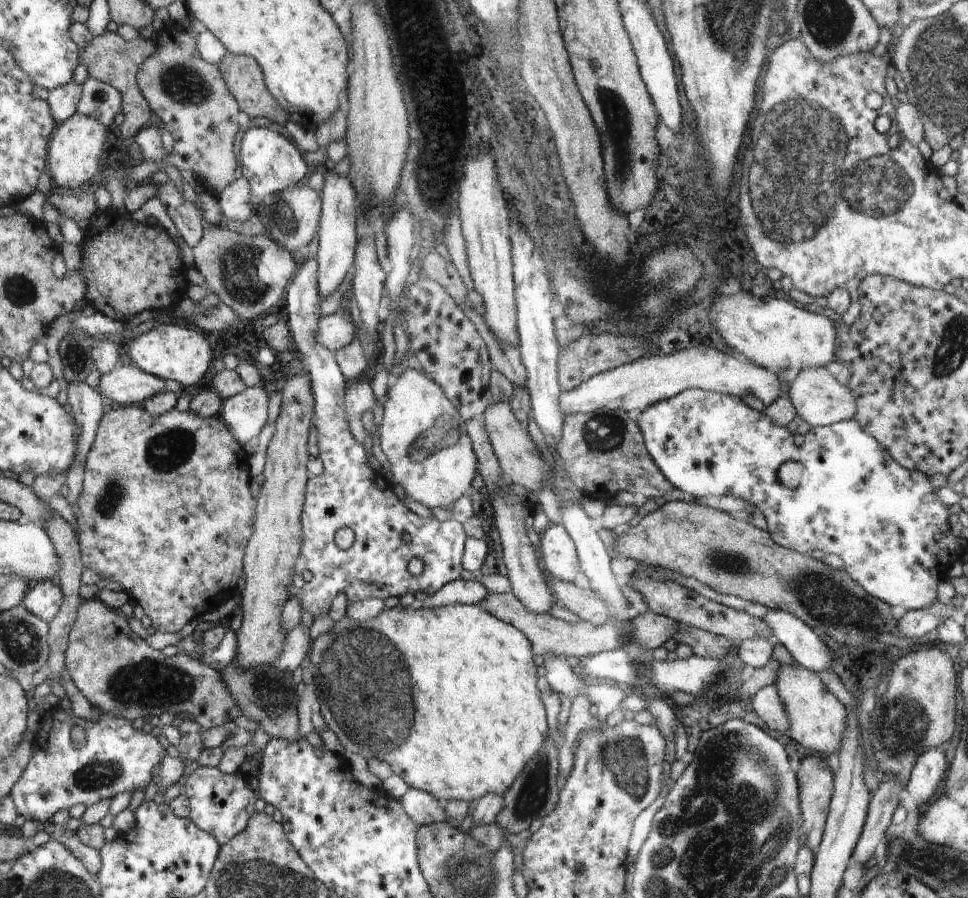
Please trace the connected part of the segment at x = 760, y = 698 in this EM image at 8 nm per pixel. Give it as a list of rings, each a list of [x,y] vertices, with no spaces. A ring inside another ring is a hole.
[[[772,685],[761,688],[752,698],[751,703],[762,722],[772,730],[787,732],[789,720],[784,710],[779,692]]]

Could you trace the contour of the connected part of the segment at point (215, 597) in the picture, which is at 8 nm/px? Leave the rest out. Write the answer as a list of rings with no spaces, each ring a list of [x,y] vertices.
[[[119,405],[104,413],[100,421],[94,442],[90,447],[83,473],[83,487],[73,504],[74,518],[78,525],[77,539],[84,568],[90,568],[101,578],[110,578],[122,586],[131,601],[140,604],[144,614],[152,621],[151,626],[160,632],[176,632],[187,628],[186,622],[192,622],[192,616],[204,617],[213,614],[226,600],[240,594],[236,590],[242,576],[242,558],[245,555],[246,542],[253,533],[256,520],[256,500],[250,496],[250,464],[244,448],[232,438],[230,430],[218,417],[203,419],[192,411],[172,409],[162,416],[148,414],[142,406]]]

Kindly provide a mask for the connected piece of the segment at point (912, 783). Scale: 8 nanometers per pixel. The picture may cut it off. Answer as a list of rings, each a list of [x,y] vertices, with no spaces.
[[[932,747],[922,751],[914,763],[905,789],[916,800],[918,806],[932,798],[938,782],[946,773],[944,747]]]

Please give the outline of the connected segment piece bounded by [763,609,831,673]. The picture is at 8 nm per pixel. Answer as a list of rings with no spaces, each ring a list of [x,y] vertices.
[[[771,609],[763,619],[771,628],[773,641],[782,644],[796,664],[815,673],[831,668],[830,649],[801,619],[776,609]]]

